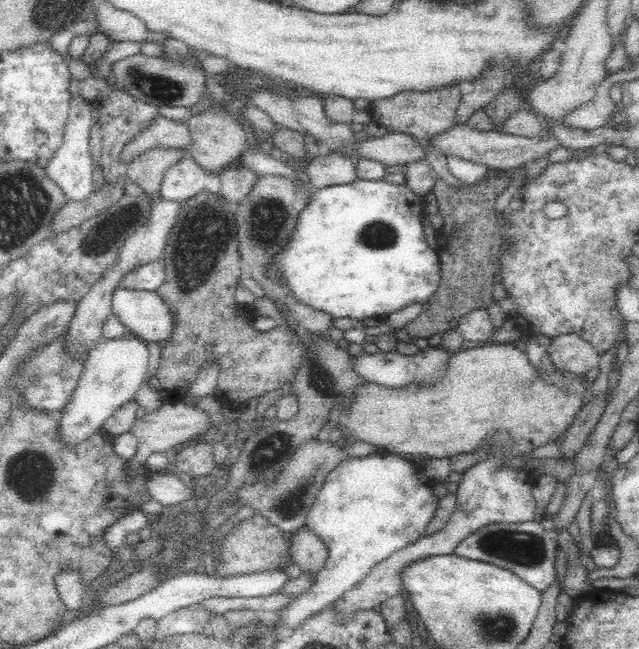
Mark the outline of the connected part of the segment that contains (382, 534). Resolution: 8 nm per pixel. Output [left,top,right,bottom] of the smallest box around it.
[280,453,440,633]

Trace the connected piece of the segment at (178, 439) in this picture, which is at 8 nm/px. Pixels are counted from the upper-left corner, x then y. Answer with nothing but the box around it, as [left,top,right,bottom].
[127,402,212,466]

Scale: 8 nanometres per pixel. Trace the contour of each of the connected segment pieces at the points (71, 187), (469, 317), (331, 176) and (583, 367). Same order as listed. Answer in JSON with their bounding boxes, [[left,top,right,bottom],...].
[[43,94,94,200],[456,307,494,344],[306,153,358,189],[545,335,600,378]]

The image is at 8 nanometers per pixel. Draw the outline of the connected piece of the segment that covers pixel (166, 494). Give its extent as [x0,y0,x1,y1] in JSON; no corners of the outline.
[148,476,198,505]

